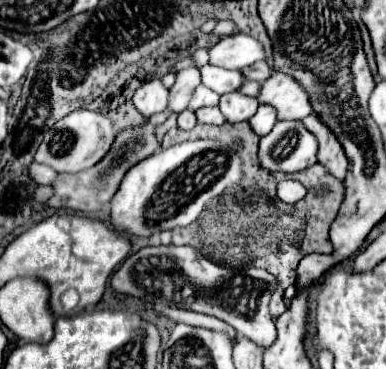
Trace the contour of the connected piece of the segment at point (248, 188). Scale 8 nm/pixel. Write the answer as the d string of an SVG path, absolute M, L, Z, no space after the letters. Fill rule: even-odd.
M248 121L242 123L226 123L222 127L216 125L196 125L192 131L182 131L182 129L170 129L164 137L164 145L174 145L178 141L188 141L188 139L220 139L226 143L240 143L240 153L244 159L244 179L242 185L232 187L232 191L226 197L220 197L216 203L210 203L202 215L186 225L186 227L176 227L174 245L192 245L206 255L206 259L212 259L218 265L228 265L228 267L260 267L272 273L278 281L278 293L276 293L276 305L272 311L284 311L282 303L282 293L284 289L294 283L296 279L296 269L298 263L304 255L308 253L330 253L332 243L328 239L328 229L330 223L334 221L338 207L344 199L346 187L344 181L332 177L324 165L314 163L308 169L300 173L272 173L260 167L258 163L258 145L260 145L260 135L254 135L252 127ZM280 179L296 179L304 187L308 187L308 193L304 199L296 201L294 205L288 205L276 197L276 185ZM314 185L328 185L330 193L328 195L316 195L312 191ZM310 219L310 235L306 233ZM282 303L282 305L280 305Z

